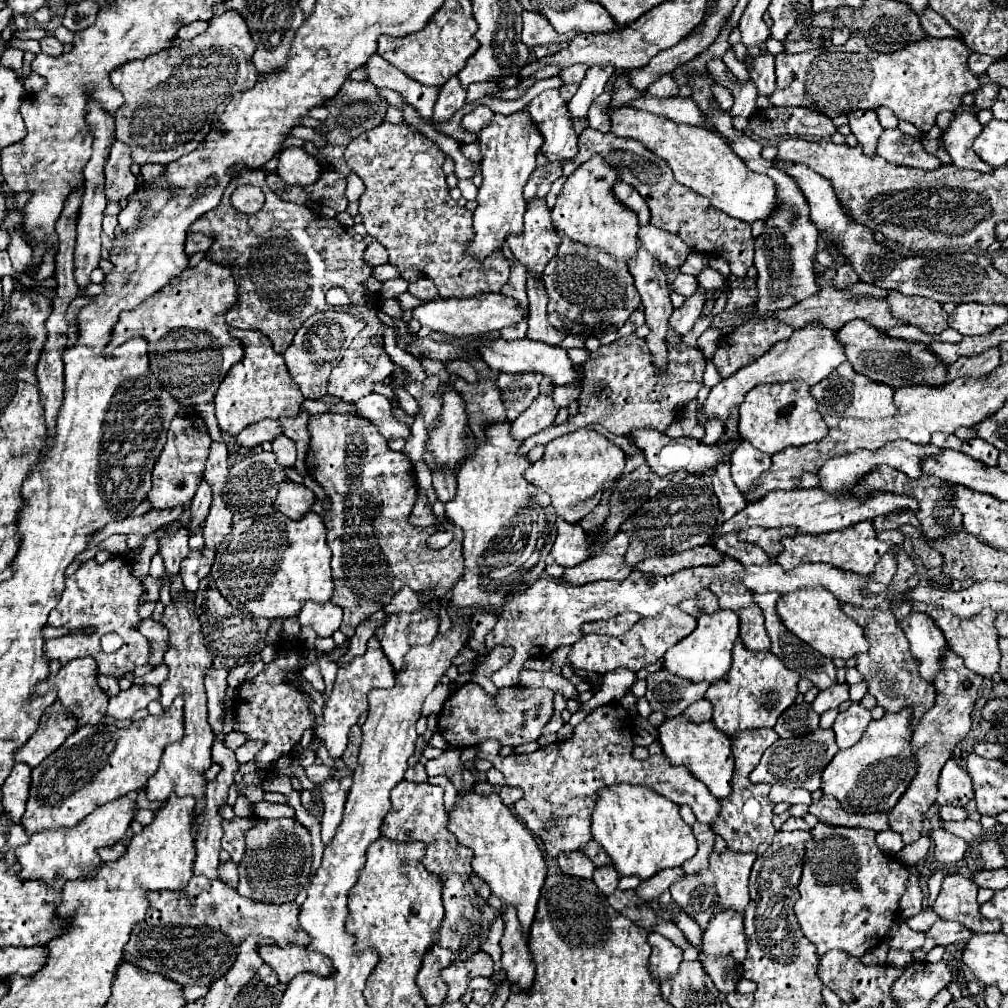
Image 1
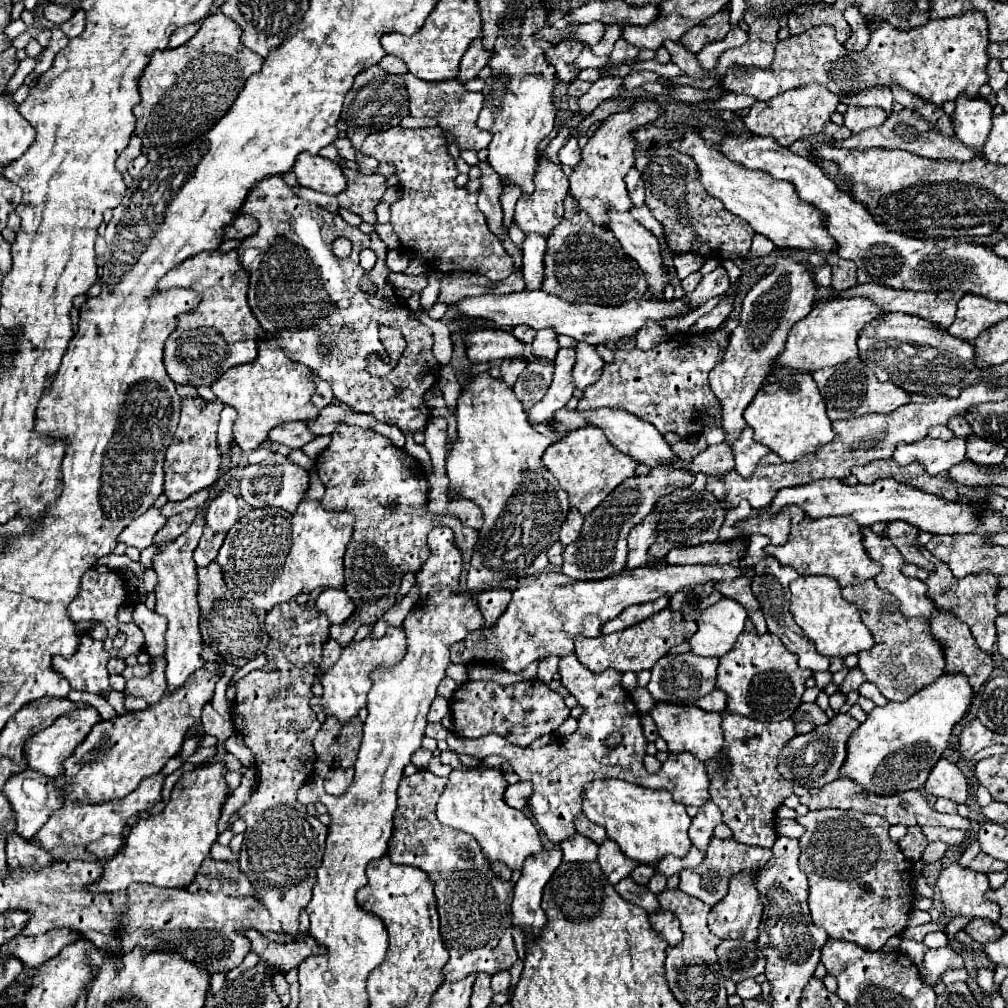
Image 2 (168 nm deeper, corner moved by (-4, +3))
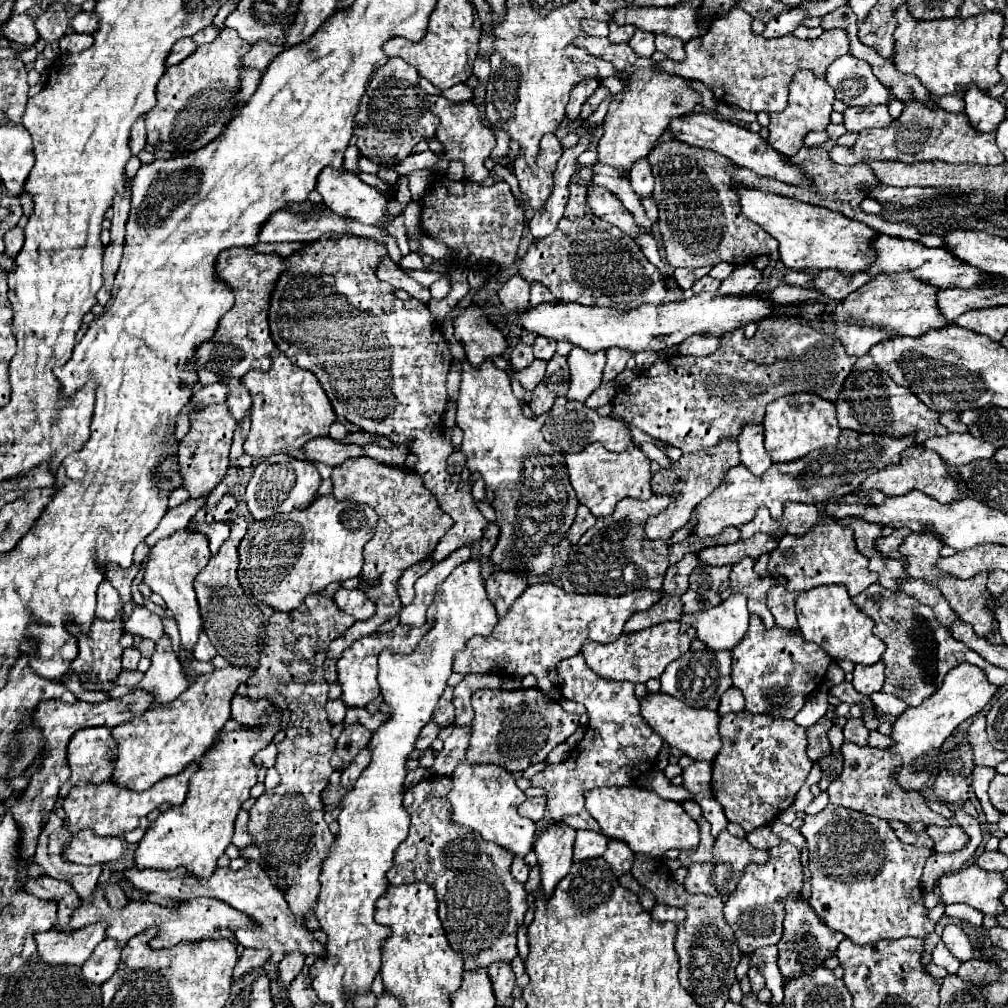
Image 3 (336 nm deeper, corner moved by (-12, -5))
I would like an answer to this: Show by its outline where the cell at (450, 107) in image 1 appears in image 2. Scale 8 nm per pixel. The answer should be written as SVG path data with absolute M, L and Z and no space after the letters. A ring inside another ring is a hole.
M477 38L477 40L469 46L467 54L461 58L461 68L459 68L457 80L459 80L461 84L465 84L465 82L477 78L479 70L483 70L483 68L487 66L489 58L491 58L491 54L487 54L487 50L483 50L481 38Z

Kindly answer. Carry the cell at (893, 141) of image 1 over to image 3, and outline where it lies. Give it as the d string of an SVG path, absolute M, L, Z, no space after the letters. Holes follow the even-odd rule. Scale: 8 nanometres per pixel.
M905 102L903 114L893 120L893 124L885 128L871 128L857 134L857 140L851 148L833 146L829 156L837 164L863 164L869 160L885 160L885 162L929 162L941 160L951 164L983 164L983 162L1003 162L1005 156L995 144L995 132L979 132L971 126L965 112L947 112L943 108L927 106L923 102ZM909 122L909 124L899 124Z

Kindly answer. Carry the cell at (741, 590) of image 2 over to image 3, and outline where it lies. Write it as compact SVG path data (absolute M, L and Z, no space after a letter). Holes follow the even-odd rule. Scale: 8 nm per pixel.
M743 558L741 562L733 564L731 576L729 576L729 588L721 594L721 598L727 598L735 592L741 592L749 600L749 612L759 614L759 618L765 622L767 628L775 626L775 618L771 610L767 608L767 590L777 584L773 576L759 576L753 572L755 560L753 558Z

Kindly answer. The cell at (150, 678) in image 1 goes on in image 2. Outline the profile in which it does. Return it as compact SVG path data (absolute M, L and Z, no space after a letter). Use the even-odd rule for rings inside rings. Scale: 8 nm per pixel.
M135 664L133 668L125 668L125 672L123 672L123 676L125 676L125 680L129 680L131 676L135 676L135 678L143 678L143 676L149 676L151 674L151 666L147 664L147 666L143 666L143 664Z

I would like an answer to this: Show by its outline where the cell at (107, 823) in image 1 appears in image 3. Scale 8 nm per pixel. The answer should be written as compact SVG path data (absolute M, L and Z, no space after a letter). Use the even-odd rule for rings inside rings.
M189 764L183 772L175 774L175 776L167 776L165 780L159 780L155 786L151 786L145 792L135 792L123 786L115 786L113 780L105 780L101 784L93 784L89 780L81 780L71 794L65 798L63 808L67 812L67 822L65 828L71 832L79 832L79 830L93 830L97 836L121 836L133 828L139 826L139 820L143 816L147 816L151 810L159 808L163 802L171 804L171 806L179 806L185 802L187 796L187 788L189 788L189 778L197 772L197 764Z

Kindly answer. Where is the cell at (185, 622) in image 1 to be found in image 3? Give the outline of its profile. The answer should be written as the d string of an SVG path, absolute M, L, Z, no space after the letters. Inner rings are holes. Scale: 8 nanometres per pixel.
M181 528L173 532L171 536L159 540L151 548L145 560L143 582L165 600L169 610L173 610L175 620L179 624L179 632L181 632L181 644L185 648L183 654L193 654L193 646L199 638L201 616L199 616L199 606L197 606L197 598L193 590L193 580L195 580L195 574L209 562L209 558L211 558L211 552L209 552L207 536L201 532L189 532L187 528Z

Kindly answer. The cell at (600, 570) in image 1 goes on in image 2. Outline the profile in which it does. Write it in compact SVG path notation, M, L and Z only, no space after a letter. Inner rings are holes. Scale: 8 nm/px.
M649 514L629 532L629 556L625 572L647 564L647 550L651 542L655 542L655 526L657 526L657 516Z

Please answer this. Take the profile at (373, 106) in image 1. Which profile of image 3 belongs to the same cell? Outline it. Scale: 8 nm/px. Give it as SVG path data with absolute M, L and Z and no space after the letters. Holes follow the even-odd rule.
M389 58L369 82L359 112L355 116L357 148L377 164L399 164L409 156L415 144L435 136L439 118L425 102L425 90L419 86L419 72L401 58Z

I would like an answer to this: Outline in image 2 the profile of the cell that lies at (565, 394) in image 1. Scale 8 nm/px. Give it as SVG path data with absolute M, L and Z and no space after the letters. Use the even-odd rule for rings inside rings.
M579 342L575 346L577 358L575 358L575 366L573 366L573 382L579 390L587 388L591 382L599 380L599 370L603 368L603 360L599 358L599 354L595 352L595 346L587 344L587 342Z

